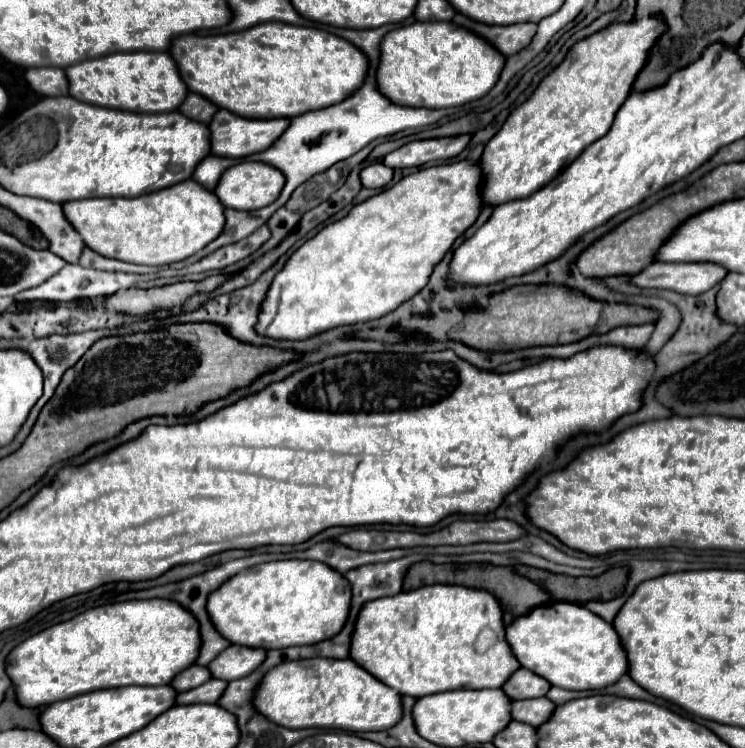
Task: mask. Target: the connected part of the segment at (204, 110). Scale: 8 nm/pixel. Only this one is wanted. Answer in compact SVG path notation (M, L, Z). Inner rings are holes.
M189 92L189 94L187 94L187 100L179 106L179 110L181 110L185 116L189 116L191 120L209 124L209 122L211 122L211 116L213 116L219 108L217 108L213 102L209 102L207 98L203 98L201 94Z

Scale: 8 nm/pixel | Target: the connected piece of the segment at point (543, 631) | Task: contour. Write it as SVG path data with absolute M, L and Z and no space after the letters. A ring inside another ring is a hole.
M553 602L537 606L507 626L507 640L523 668L565 690L605 688L627 672L627 654L617 630L581 604Z

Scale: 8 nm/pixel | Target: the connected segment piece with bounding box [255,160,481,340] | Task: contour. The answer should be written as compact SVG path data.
M463 160L423 168L381 194L353 206L343 220L325 226L291 254L267 290L255 332L275 340L305 340L337 326L369 322L389 314L427 284L433 266L451 248L455 238L477 220L481 210L479 184L481 172L477 164Z

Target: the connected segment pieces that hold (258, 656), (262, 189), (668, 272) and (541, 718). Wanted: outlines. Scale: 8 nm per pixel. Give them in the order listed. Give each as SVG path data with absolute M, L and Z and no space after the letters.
M229 646L225 648L211 664L213 678L221 680L237 680L251 674L259 664L267 658L267 650L263 648L247 648L247 646Z
M239 162L221 176L219 186L215 188L215 194L219 196L225 208L255 211L273 204L273 200L279 198L283 184L285 184L285 178L279 168L273 168L271 164L265 164L265 162Z
M655 262L633 276L641 288L669 288L681 294L701 294L721 282L727 268L713 262Z
M535 698L535 700L513 700L511 716L513 720L531 724L531 726L541 726L551 718L555 712L557 704L551 702L549 698Z

